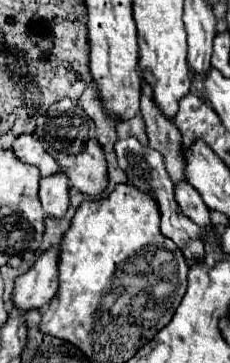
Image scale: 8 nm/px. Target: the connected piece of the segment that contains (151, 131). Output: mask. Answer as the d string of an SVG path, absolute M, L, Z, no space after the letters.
M142 81L140 113L146 121L146 133L148 133L148 139L150 139L150 147L164 155L168 175L172 177L174 183L184 179L184 173L182 173L184 165L182 165L182 157L180 157L182 137L180 137L178 127L174 125L174 121L170 117L166 117L162 113L162 109L158 109L154 105L150 85L146 85L146 81Z

